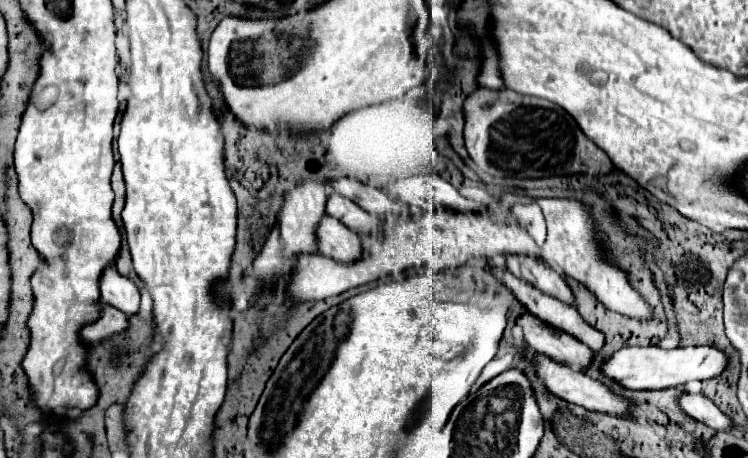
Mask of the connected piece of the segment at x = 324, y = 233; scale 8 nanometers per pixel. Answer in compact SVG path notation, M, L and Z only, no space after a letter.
M324 215L318 221L316 243L322 255L332 257L336 261L356 261L362 253L358 235L330 215Z

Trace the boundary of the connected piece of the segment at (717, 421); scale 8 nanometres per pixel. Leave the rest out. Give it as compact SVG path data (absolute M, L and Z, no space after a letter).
M686 393L680 399L680 407L694 419L706 423L708 427L716 429L716 431L730 431L732 429L732 419L726 417L726 413L722 413L708 397L704 397L702 393Z

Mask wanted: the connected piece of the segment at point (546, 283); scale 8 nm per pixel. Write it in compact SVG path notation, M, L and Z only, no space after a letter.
M508 255L506 263L514 277L528 281L528 285L540 289L542 293L548 293L550 297L556 297L558 301L564 301L566 305L572 305L572 291L566 279L558 275L556 271L548 269L548 265L544 265L542 261L530 259L530 257Z

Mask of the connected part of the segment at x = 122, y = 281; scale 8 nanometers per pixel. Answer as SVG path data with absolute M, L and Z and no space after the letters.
M112 265L104 269L100 277L100 295L104 303L120 309L126 315L136 313L140 307L140 293L136 285L128 277L120 275Z

